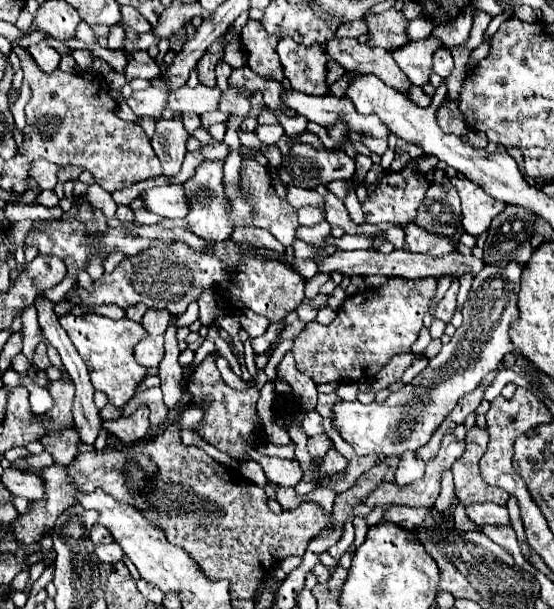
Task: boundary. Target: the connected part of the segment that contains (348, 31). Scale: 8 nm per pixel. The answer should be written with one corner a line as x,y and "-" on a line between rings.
361,19
361,21
351,21
351,23
341,23
339,25
339,29
337,29
337,39
339,37
361,37
363,33
367,33
367,25
365,25
365,21

